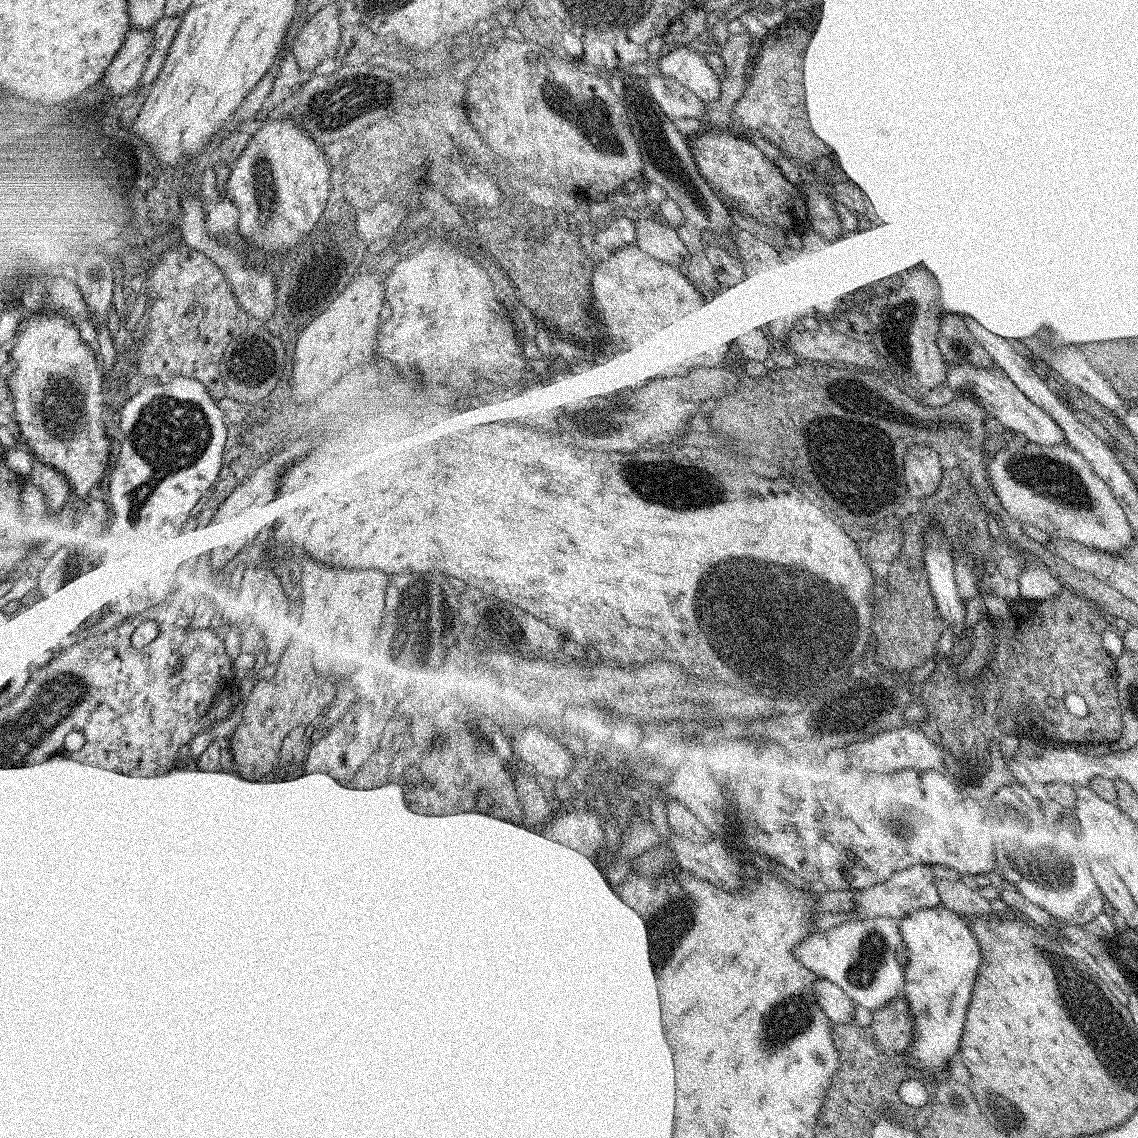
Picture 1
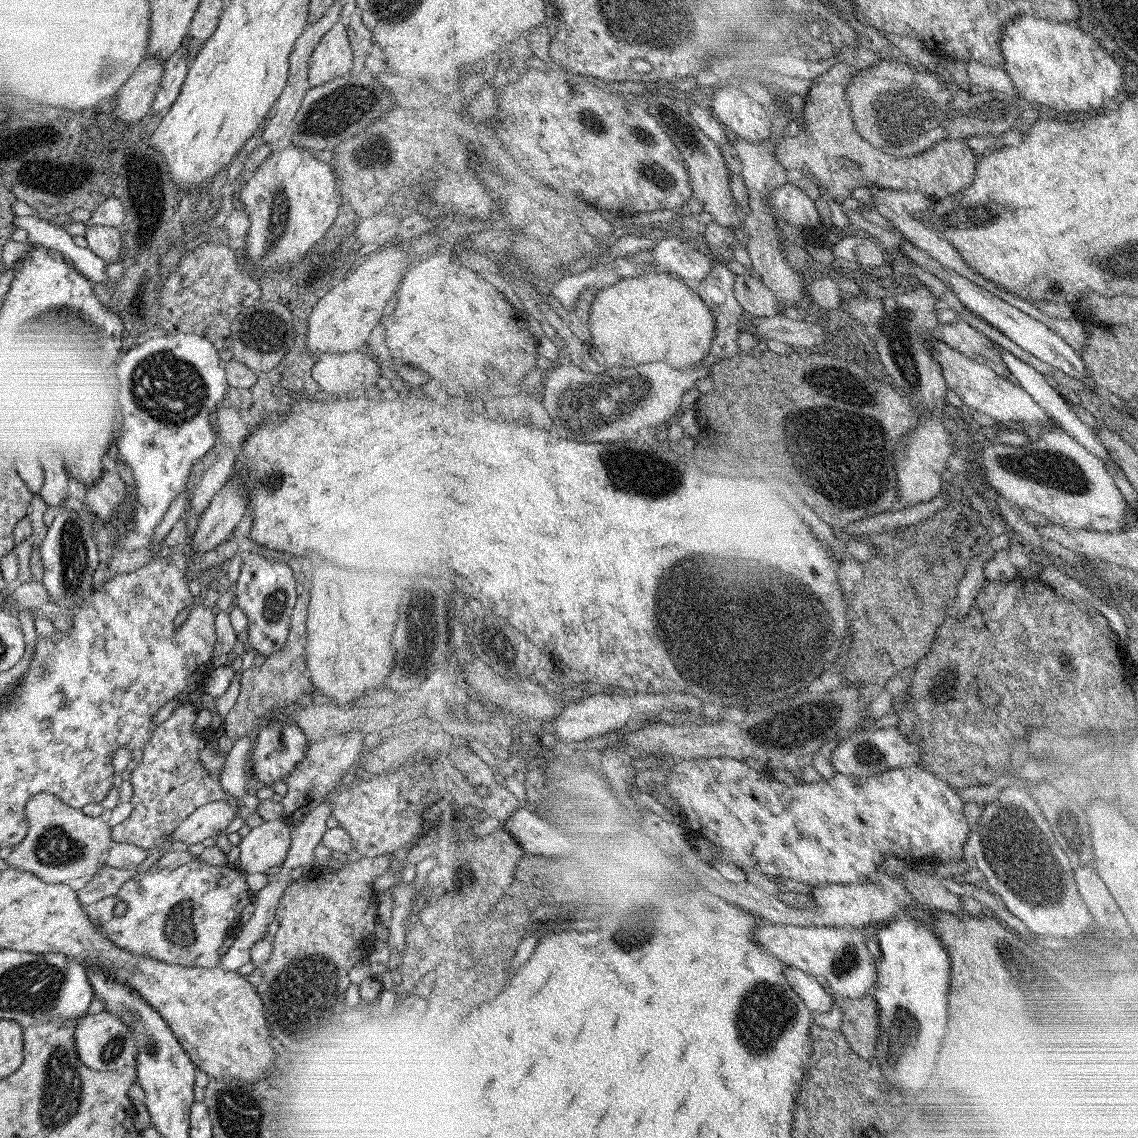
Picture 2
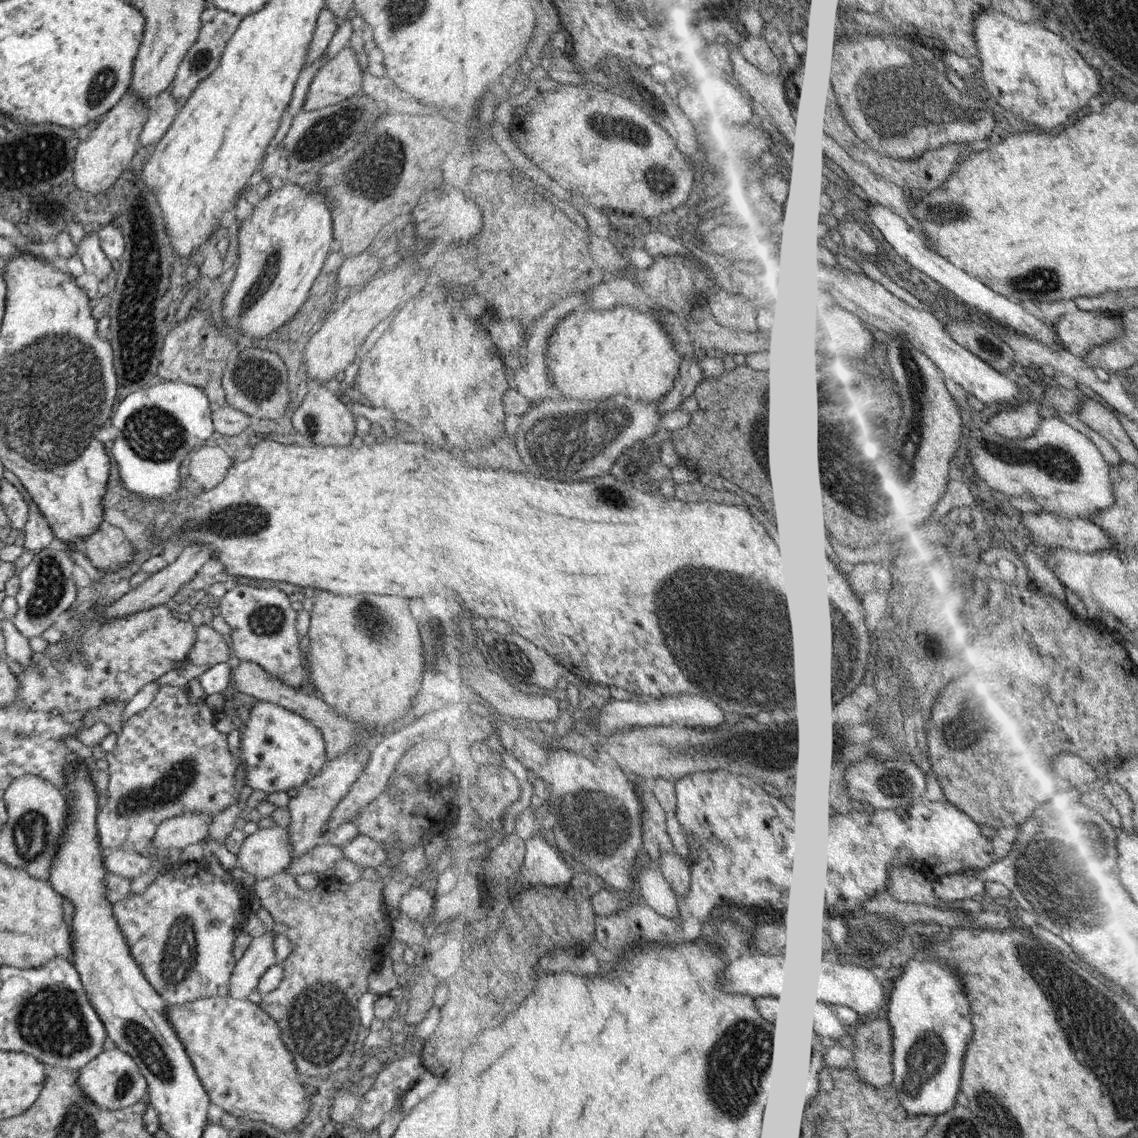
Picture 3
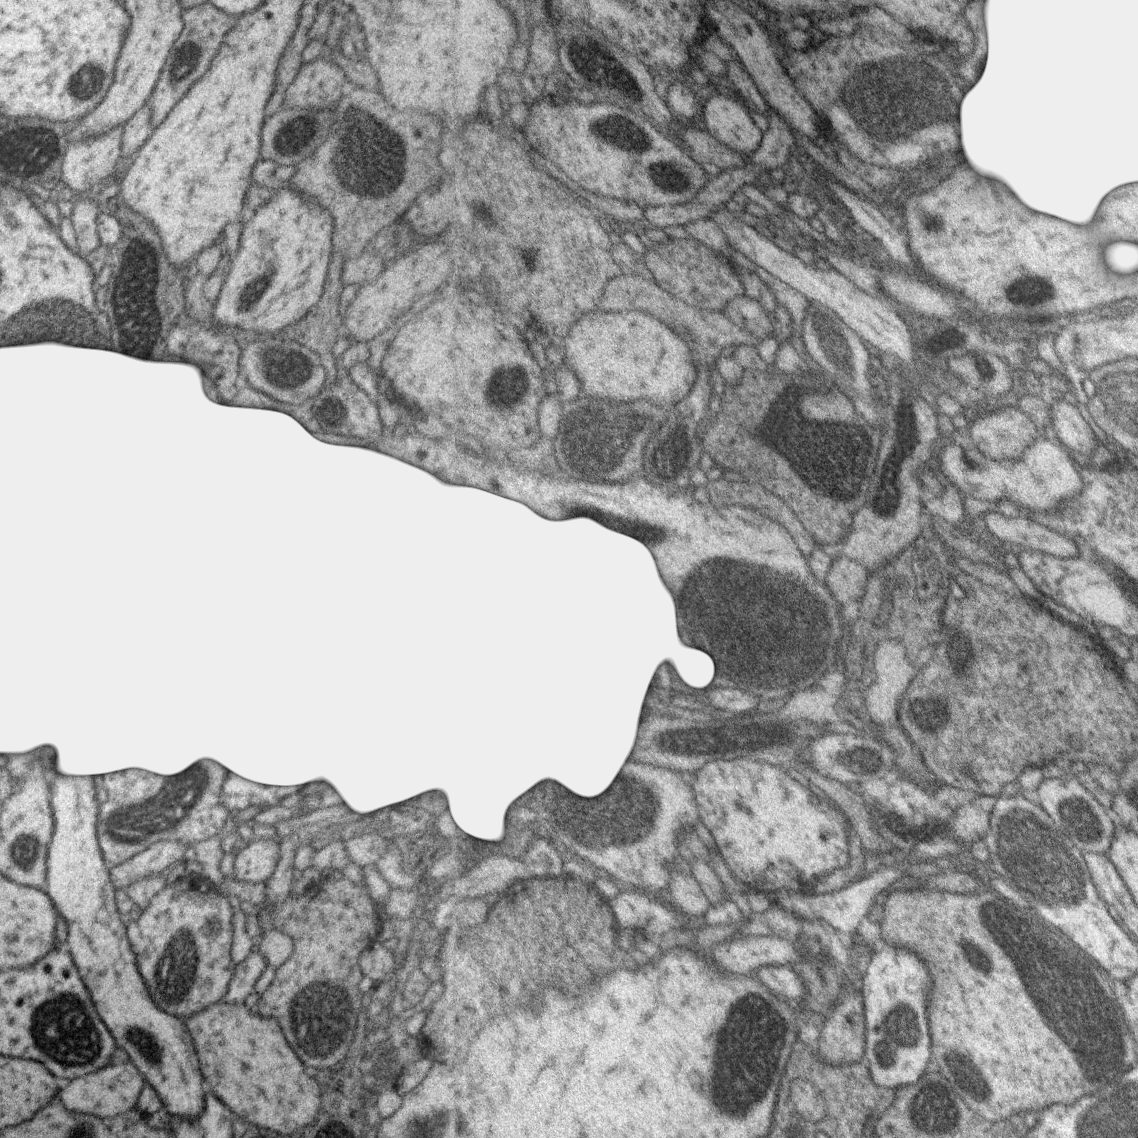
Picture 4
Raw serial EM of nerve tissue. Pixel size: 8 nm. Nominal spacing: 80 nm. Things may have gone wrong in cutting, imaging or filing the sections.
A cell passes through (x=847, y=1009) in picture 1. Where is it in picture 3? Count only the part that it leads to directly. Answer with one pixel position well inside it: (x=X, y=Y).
(x=824, y=1019)

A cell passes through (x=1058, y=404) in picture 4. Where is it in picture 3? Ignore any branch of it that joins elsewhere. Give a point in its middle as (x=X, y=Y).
(x=1096, y=416)

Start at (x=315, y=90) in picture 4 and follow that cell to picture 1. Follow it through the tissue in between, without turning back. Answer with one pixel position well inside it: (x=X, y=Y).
(x=320, y=38)

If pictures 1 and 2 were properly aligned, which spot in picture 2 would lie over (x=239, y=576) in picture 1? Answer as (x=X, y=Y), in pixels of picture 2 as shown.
(x=245, y=541)

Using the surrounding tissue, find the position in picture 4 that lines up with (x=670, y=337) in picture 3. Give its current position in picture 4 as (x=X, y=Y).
(x=689, y=329)

